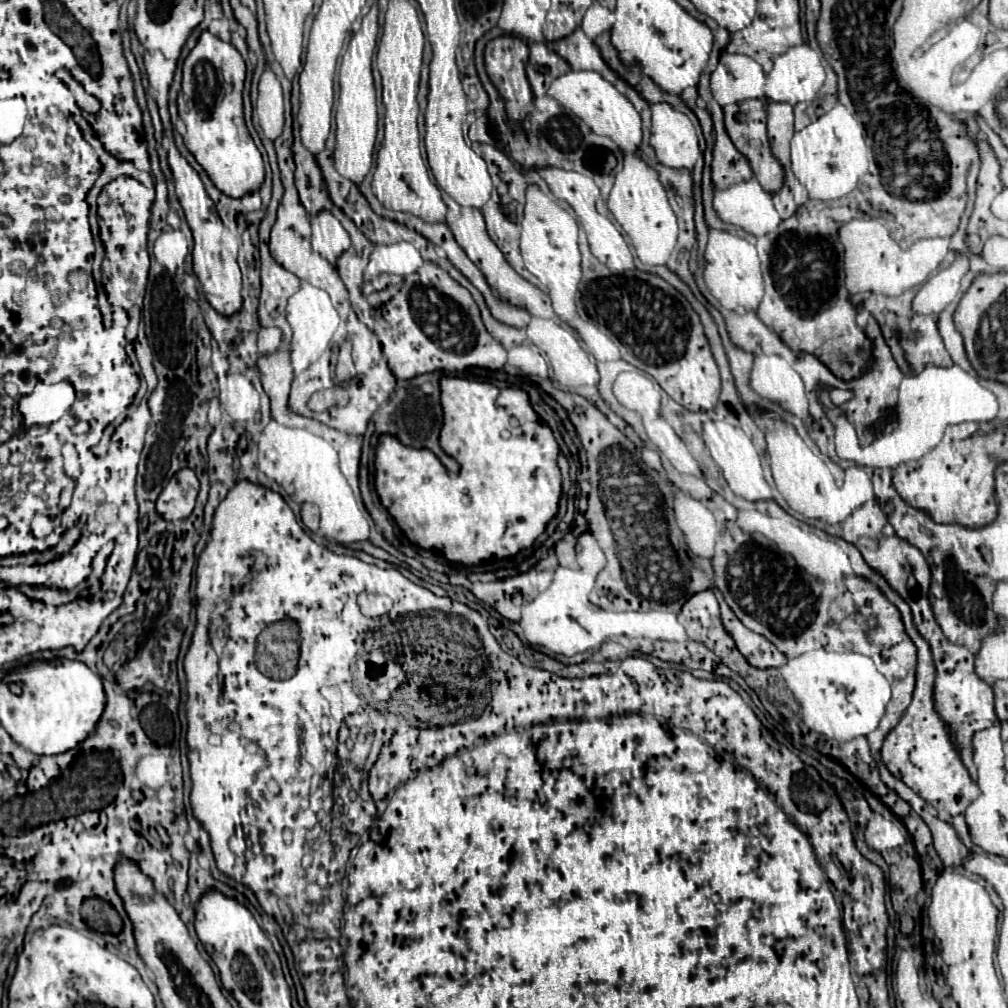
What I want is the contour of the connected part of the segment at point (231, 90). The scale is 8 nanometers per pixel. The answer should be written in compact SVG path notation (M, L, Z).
M204 31L198 39L198 45L186 57L182 71L184 71L184 79L182 79L182 91L178 95L178 115L186 123L184 145L194 155L194 159L202 165L202 169L208 173L210 181L224 195L240 199L248 193L258 191L260 185L264 183L264 161L244 125L242 92L246 65L244 65L242 55L236 51L234 45L220 41L210 31Z

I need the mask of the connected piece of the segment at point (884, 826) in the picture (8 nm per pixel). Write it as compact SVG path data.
M874 813L868 827L866 827L866 843L874 851L888 851L894 847L900 847L904 843L904 835L898 829L896 823L884 819L882 815Z

